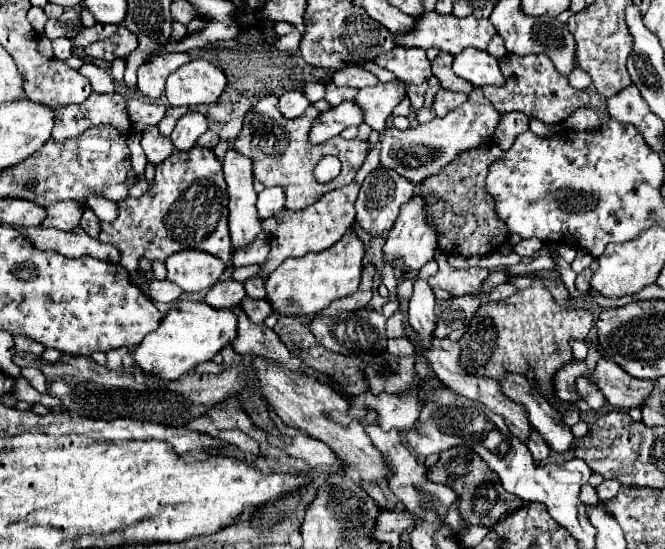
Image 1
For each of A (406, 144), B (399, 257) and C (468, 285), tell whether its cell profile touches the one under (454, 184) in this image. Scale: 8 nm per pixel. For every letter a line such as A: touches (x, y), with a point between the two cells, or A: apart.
A: touches (452, 162)
B: touches (429, 221)
C: touches (443, 253)

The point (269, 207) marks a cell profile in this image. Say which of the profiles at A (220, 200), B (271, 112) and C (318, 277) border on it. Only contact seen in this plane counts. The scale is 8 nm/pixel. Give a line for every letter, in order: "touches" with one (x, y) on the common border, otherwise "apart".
A: apart
B: touches (282, 190)
C: apart

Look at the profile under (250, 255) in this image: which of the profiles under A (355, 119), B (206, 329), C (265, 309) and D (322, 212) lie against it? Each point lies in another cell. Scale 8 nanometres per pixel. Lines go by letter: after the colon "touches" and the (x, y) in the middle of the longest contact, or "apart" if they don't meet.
A: apart
B: apart
C: apart
D: touches (268, 251)

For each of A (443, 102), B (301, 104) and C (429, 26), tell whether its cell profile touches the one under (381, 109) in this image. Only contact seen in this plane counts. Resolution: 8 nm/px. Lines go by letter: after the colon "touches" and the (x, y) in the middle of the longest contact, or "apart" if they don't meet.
A: apart
B: apart
C: apart

